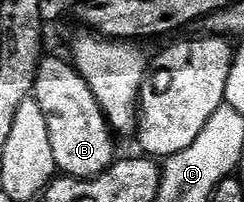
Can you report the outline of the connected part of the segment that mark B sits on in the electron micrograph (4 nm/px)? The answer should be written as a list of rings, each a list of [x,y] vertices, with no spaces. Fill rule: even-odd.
[[[47,56],[40,61],[33,97],[41,104],[41,112],[45,112],[45,128],[49,128],[56,171],[68,178],[96,178],[116,162],[117,138],[89,84],[85,84],[74,65],[64,58]]]

